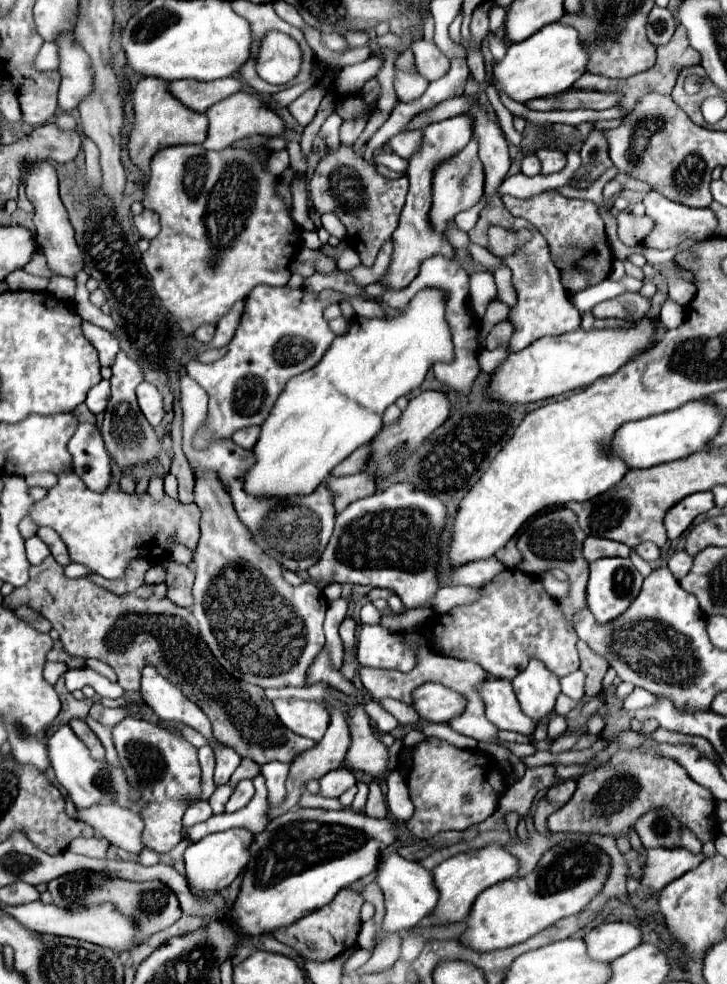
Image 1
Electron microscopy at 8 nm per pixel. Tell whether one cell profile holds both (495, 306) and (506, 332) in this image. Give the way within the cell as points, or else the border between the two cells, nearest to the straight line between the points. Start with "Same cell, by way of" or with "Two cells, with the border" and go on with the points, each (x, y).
Two cells, with the border (484, 347), (484, 339), (488, 336), (488, 333), (498, 323), (508, 320)

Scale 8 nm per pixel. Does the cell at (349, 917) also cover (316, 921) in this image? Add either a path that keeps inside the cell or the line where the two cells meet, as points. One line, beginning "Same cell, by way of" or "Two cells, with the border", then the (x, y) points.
Same cell, by way of (334, 923)

